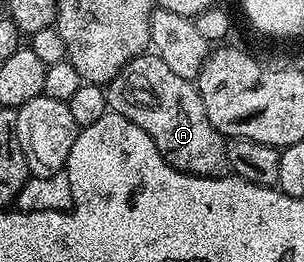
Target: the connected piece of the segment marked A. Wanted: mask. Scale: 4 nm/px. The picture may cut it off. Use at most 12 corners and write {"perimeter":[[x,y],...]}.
{"perimeter":[[146,51],[104,86],[171,167],[226,176],[196,84]]}

